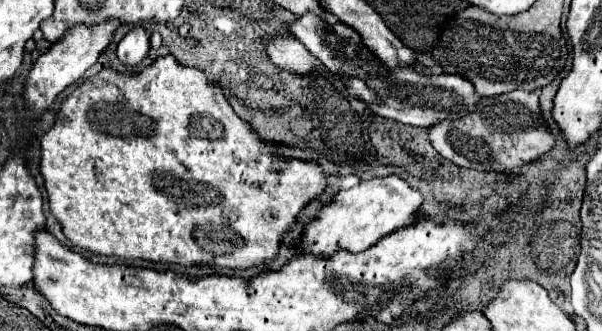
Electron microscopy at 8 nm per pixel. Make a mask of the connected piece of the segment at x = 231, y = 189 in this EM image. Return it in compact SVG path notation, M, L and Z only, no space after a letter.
M159 56L149 68L135 76L123 76L113 70L101 70L97 76L85 80L63 102L55 126L41 138L41 174L45 178L45 188L49 194L51 214L57 218L65 238L71 244L85 248L91 254L115 256L123 260L149 260L157 264L179 266L209 264L231 270L247 270L263 262L273 262L279 254L281 238L295 226L297 214L327 188L327 174L317 162L279 156L277 144L265 142L259 132L251 128L251 124L247 124L235 114L221 86L209 82L201 70L179 64L173 56Z

